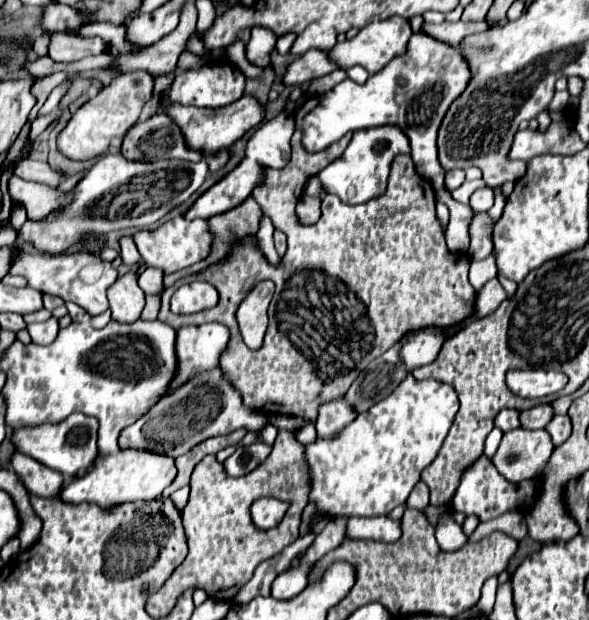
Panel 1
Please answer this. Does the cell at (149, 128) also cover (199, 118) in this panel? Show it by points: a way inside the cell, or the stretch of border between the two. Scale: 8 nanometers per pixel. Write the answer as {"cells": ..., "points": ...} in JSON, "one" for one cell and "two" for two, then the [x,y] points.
{"cells":"two","points":[[161,109],[180,128],[189,150],[199,151],[203,158]]}

